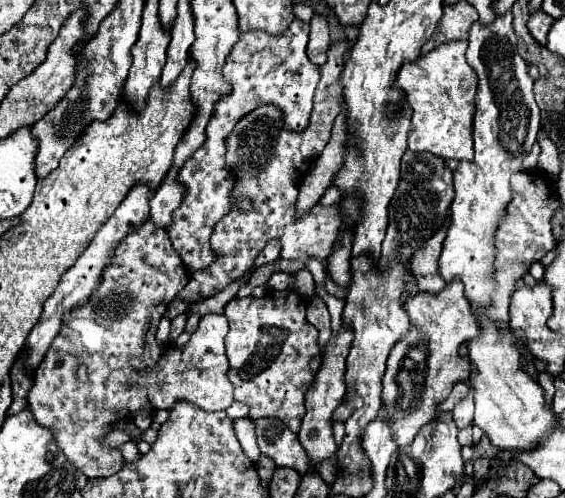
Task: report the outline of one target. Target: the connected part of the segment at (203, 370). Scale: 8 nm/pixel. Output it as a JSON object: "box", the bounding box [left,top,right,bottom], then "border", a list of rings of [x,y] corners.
{"box":[29,220,233,478],"border":[[[147,220],[135,234],[127,236],[111,264],[105,268],[99,290],[87,304],[75,308],[63,316],[63,328],[49,346],[43,362],[35,370],[35,384],[29,392],[29,410],[37,424],[47,428],[57,440],[67,460],[79,468],[87,478],[111,476],[121,470],[123,458],[117,448],[103,446],[99,440],[107,434],[107,426],[119,420],[131,420],[139,406],[169,410],[175,400],[189,400],[203,410],[225,410],[233,402],[233,386],[227,380],[229,362],[225,356],[223,340],[227,336],[227,318],[223,314],[207,314],[201,318],[199,328],[191,334],[191,340],[177,350],[173,344],[159,346],[155,330],[165,314],[167,304],[187,284],[189,276],[183,268],[181,256],[175,252],[167,232]]]}

